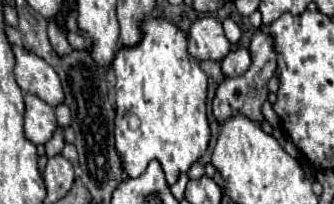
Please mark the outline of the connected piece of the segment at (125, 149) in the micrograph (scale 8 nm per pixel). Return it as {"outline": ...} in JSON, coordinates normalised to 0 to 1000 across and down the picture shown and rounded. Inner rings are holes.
{"outline":[[[443,88],[425,147],[425,206],[401,235],[359,235],[335,314],[347,353],[347,745],[389,873],[413,873],[449,784],[473,784],[515,912],[623,725],[623,373],[563,265],[557,176],[533,127],[485,88]]]}

